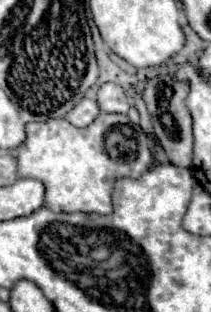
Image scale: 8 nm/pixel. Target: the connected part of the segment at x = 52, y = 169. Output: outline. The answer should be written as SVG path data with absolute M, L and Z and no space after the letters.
M100 113L92 125L78 129L66 119L26 125L26 141L18 147L18 177L40 179L46 187L46 207L56 213L112 213L112 189L120 177L142 177L152 167L148 145L138 137L138 127L126 115Z

